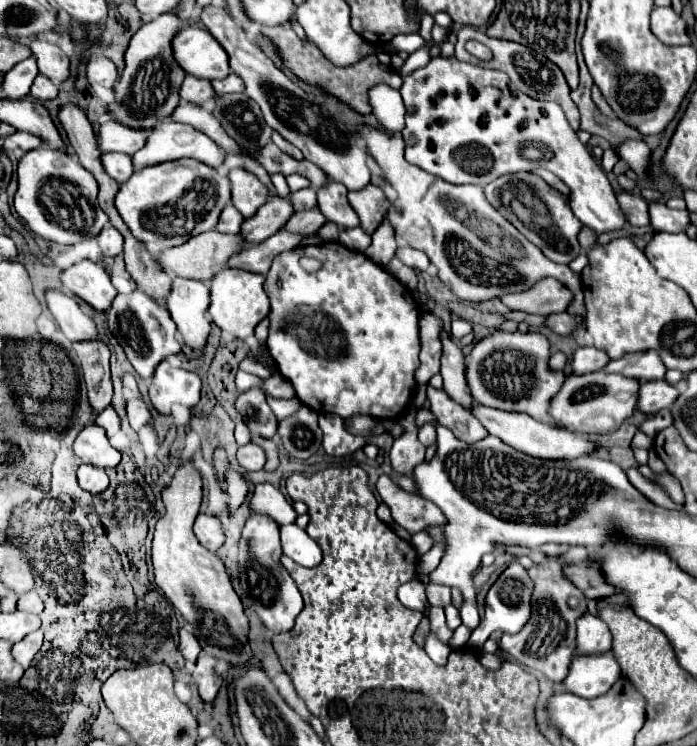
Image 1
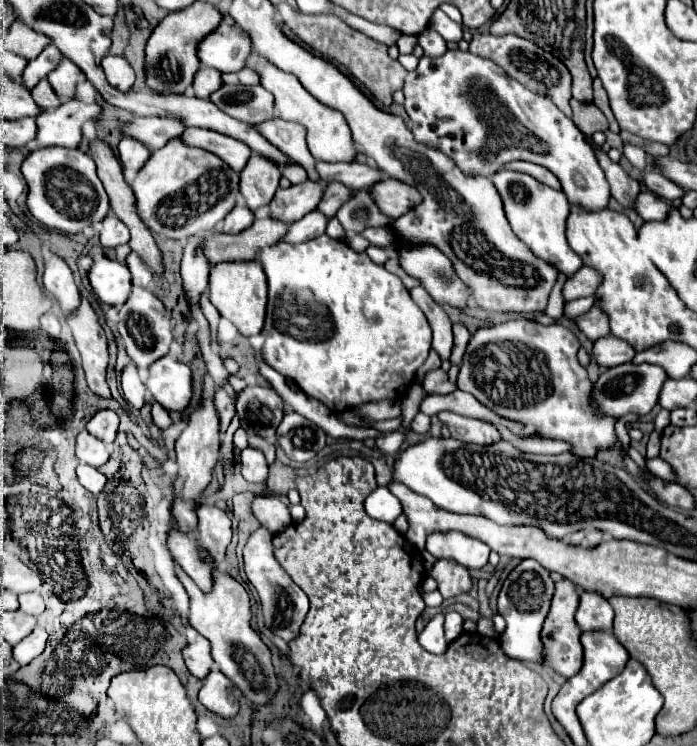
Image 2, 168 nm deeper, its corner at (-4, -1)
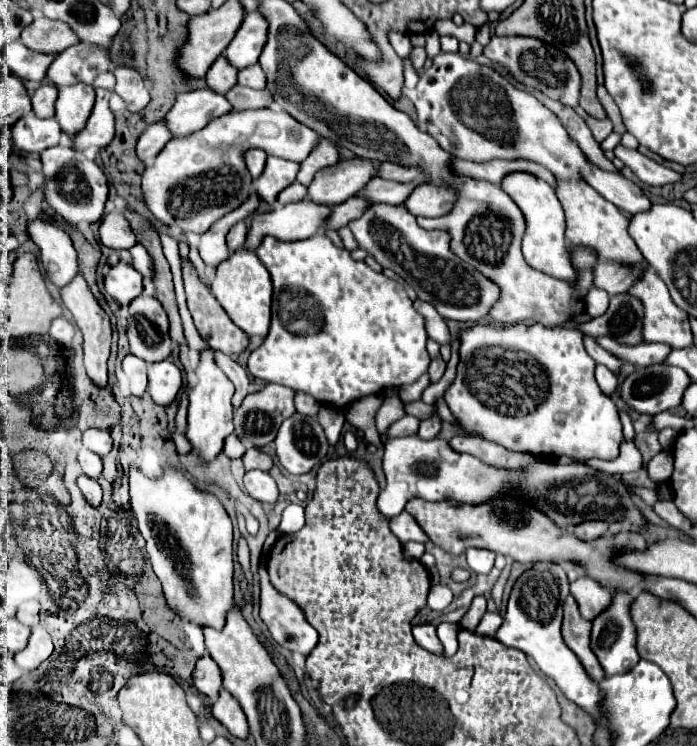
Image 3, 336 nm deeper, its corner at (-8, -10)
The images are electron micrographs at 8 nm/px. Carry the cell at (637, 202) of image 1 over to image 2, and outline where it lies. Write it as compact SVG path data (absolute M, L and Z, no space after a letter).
M585 136L585 140L591 144L599 166L603 168L609 184L611 184L611 196L623 206L623 208L633 208L635 196L641 192L641 186L637 180L633 180L619 164L611 162L611 158L607 156L607 152L603 152L599 146L595 146L591 136Z

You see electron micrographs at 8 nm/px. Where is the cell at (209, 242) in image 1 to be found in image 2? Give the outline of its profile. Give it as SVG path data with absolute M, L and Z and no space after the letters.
M263 218L239 234L211 234L203 250L213 266L229 260L255 260L261 248L279 242L287 230L285 222Z

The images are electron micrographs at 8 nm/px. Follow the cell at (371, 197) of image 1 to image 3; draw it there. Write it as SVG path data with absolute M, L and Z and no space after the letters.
M423 183L411 191L403 207L415 217L439 217L451 211L453 201L455 201L455 193L451 189Z

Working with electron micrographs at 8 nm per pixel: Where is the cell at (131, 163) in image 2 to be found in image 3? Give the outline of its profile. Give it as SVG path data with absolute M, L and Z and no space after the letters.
M163 119L151 127L147 127L143 131L143 135L137 141L137 157L143 163L149 163L153 157L157 157L161 153L161 149L167 145L167 141L171 139L171 133L167 131L167 127L163 127Z

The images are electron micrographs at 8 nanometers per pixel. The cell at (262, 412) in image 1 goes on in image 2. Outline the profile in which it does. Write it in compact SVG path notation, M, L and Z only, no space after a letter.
M253 386L245 388L237 400L237 414L241 428L247 434L273 438L279 422L283 420L283 398L273 388Z

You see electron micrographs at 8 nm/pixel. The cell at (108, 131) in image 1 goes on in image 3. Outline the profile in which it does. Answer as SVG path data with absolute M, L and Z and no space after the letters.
M197 89L177 97L177 103L165 115L171 137L191 135L203 129L209 121L231 111L231 105L223 95L215 95L211 89Z

